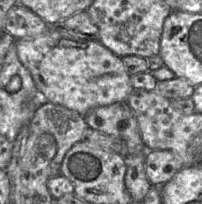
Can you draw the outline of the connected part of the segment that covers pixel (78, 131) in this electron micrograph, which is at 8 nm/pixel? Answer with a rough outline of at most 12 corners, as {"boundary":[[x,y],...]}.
{"boundary":[[44,101],[29,133],[56,141],[50,177],[61,175],[66,153],[89,126],[79,113]]}

